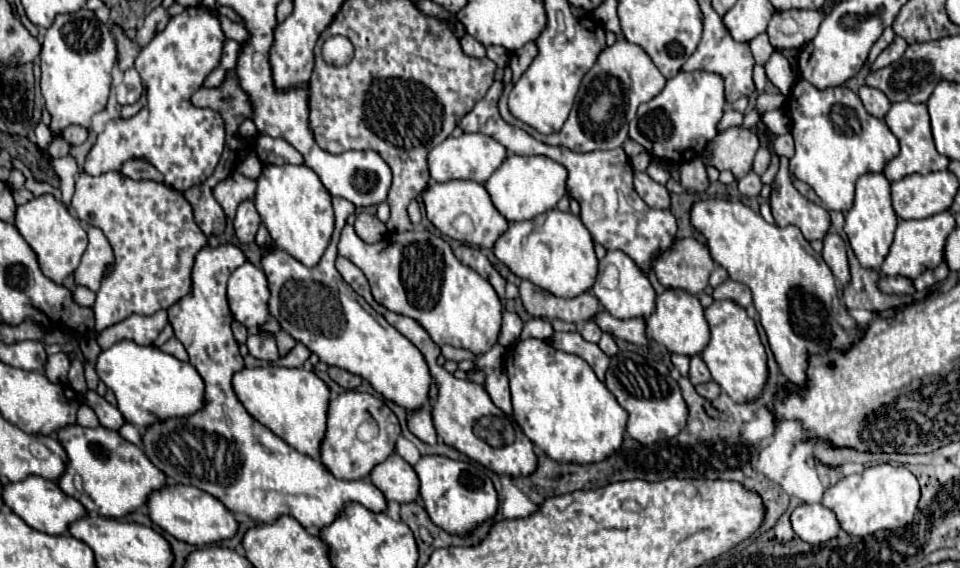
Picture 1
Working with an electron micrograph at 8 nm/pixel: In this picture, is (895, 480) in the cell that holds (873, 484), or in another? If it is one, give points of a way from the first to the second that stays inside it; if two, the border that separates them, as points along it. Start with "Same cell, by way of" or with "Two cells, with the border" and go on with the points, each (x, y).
Same cell, by way of (884, 480)

